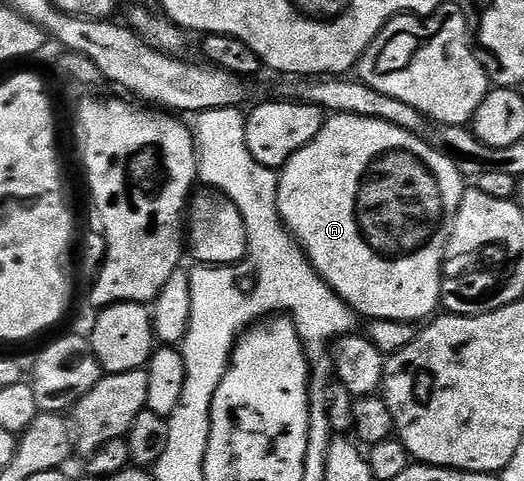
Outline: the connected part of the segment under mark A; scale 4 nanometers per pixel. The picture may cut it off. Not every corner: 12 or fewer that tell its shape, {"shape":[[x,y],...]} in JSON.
{"shape":[[328,115],[279,217],[360,317],[426,321],[465,178]]}

